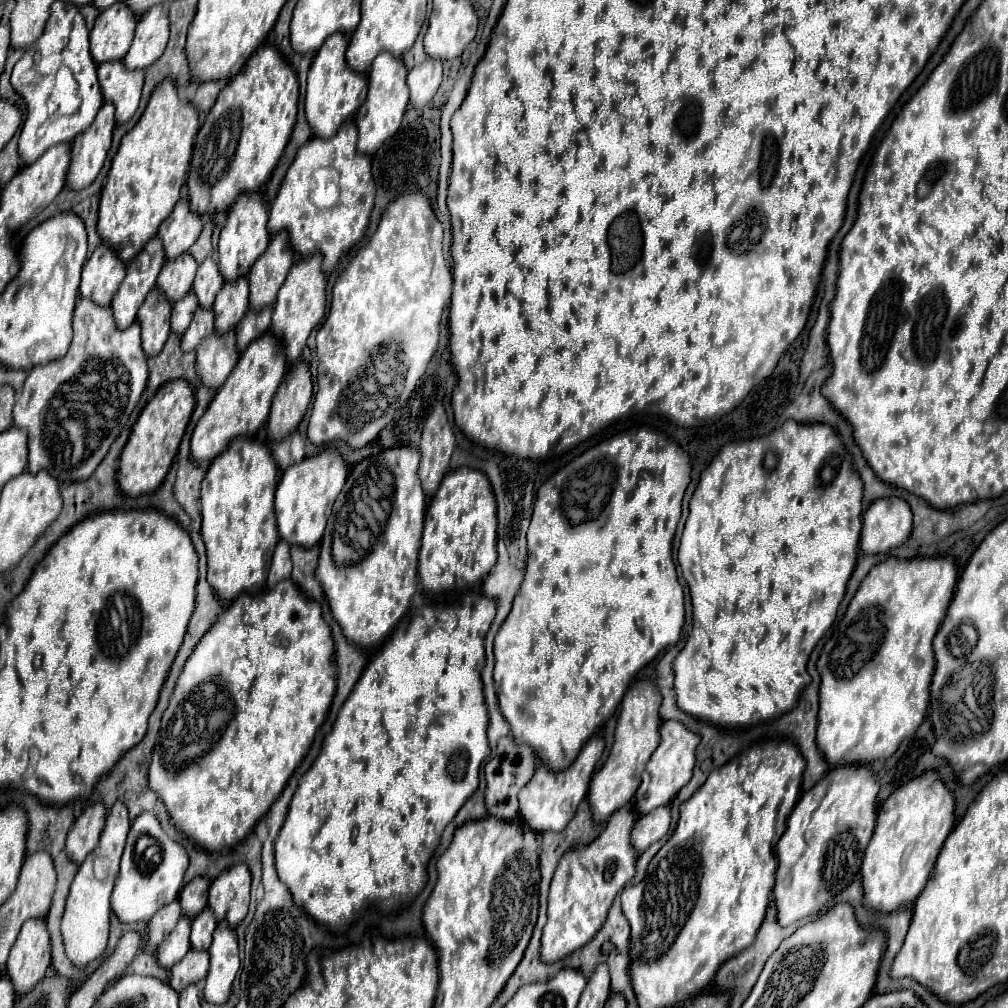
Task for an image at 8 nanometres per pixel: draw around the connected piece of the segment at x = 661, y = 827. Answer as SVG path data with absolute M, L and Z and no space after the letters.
M657 808L649 812L649 816L641 816L633 828L633 846L637 852L649 848L649 844L661 840L671 826L671 808Z

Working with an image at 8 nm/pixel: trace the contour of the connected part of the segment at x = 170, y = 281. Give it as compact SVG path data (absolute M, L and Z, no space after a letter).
M185 252L185 256L177 256L177 260L167 260L159 272L157 286L171 302L177 302L191 290L197 266L197 260L189 252Z

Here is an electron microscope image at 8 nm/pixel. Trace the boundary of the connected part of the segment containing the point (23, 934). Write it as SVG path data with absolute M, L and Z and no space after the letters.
M27 920L9 952L7 974L17 994L27 994L49 970L49 930L45 920Z

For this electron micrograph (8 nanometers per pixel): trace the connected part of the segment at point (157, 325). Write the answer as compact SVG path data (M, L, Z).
M155 286L139 308L137 320L141 322L143 350L147 356L157 356L171 334L171 302Z

